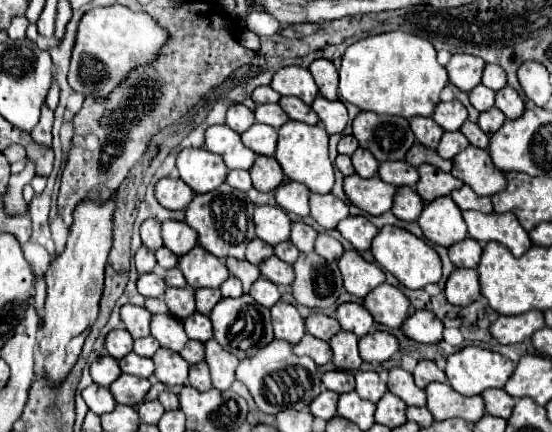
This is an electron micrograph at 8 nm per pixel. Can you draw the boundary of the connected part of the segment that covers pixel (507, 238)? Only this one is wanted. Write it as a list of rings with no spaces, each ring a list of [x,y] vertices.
[[[468,210],[468,212],[464,212],[464,222],[468,226],[470,238],[474,238],[478,242],[498,240],[514,256],[522,256],[532,246],[528,232],[520,226],[518,218],[514,218],[514,214],[510,214],[510,212],[484,214],[484,212],[476,212],[476,210]]]

